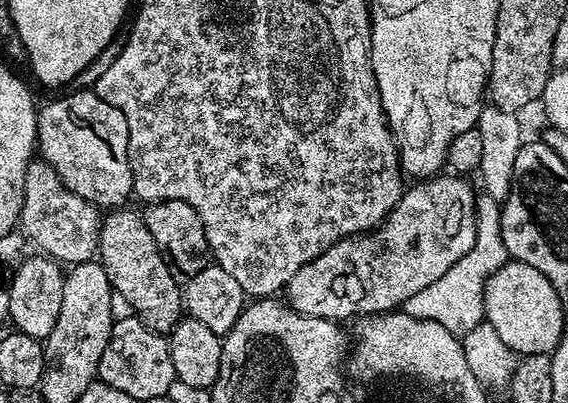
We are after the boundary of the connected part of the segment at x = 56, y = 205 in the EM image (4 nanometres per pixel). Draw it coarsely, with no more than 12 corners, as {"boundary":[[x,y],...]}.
{"boundary":[[30,160],[20,231],[62,265],[97,256],[97,205]]}

